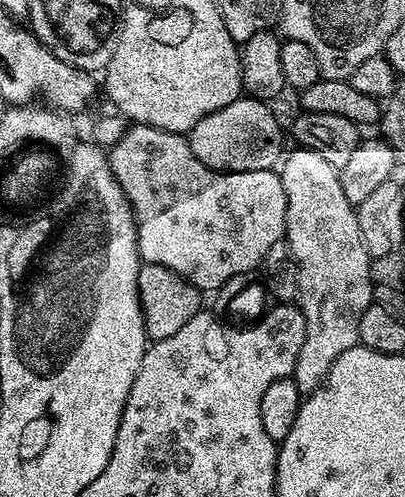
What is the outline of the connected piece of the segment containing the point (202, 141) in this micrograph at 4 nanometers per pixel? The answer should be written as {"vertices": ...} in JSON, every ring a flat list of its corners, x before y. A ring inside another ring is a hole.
{"vertices":[[242,96,227,104,227,108,203,116,187,135,191,152,212,170,255,172,274,169,283,158,281,126,265,106,268,105,260,98]]}

